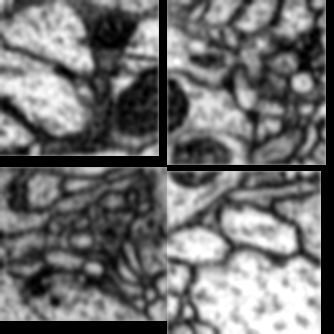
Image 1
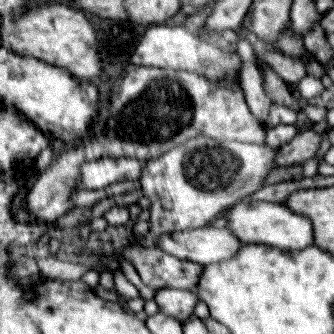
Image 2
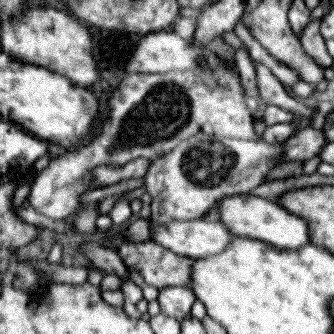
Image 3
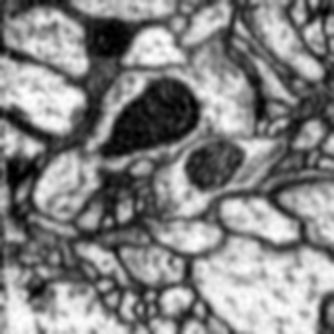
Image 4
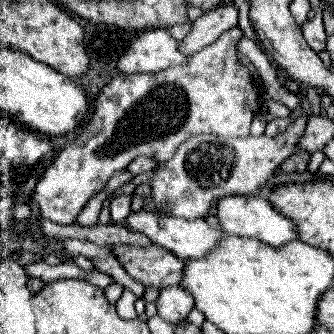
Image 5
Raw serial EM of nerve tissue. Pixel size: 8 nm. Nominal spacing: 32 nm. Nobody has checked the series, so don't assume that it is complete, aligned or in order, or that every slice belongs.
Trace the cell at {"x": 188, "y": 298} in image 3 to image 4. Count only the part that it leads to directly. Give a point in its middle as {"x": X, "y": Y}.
{"x": 176, "y": 302}

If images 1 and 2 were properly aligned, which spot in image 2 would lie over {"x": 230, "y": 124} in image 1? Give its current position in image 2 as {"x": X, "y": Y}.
{"x": 241, "y": 131}

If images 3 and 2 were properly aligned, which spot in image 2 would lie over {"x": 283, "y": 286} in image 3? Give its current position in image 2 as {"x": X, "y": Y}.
{"x": 282, "y": 286}

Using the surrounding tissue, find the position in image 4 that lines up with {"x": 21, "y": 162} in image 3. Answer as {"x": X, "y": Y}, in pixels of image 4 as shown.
{"x": 20, "y": 160}

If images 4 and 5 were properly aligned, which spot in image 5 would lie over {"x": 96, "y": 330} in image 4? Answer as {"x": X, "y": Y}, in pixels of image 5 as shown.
{"x": 96, "y": 327}

